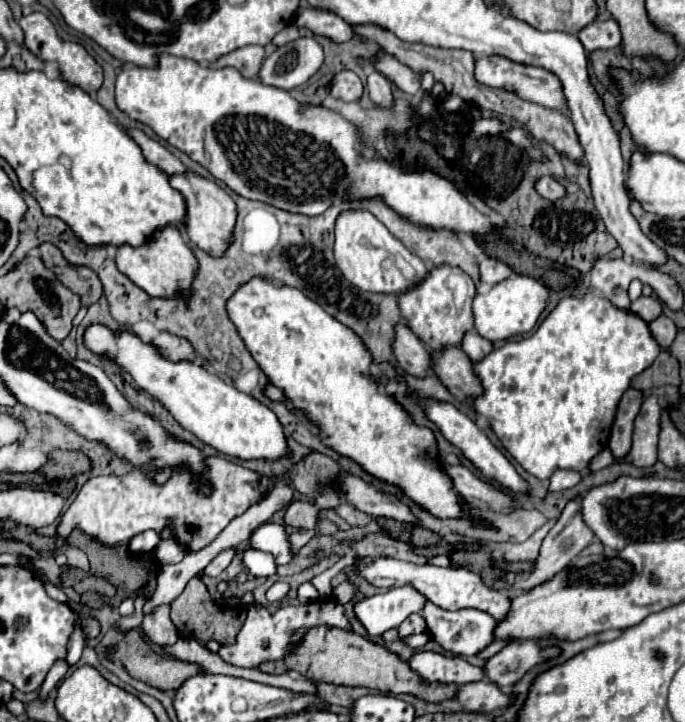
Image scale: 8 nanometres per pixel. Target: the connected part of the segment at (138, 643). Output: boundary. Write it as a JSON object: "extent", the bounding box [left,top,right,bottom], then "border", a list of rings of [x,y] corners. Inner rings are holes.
{"extent":[112,630,204,690],"border":[[[130,630],[130,632],[124,634],[124,638],[116,644],[116,650],[114,650],[114,654],[112,654],[112,660],[114,660],[114,662],[120,660],[120,662],[126,666],[126,670],[128,670],[128,674],[130,674],[132,678],[142,680],[142,682],[146,682],[148,686],[154,686],[154,688],[158,688],[158,690],[176,690],[176,688],[180,688],[180,684],[184,684],[184,680],[188,680],[188,678],[192,678],[192,676],[204,672],[204,668],[198,666],[198,664],[180,662],[180,660],[172,660],[172,658],[164,658],[164,656],[156,654],[156,652],[150,648],[150,644],[146,644],[146,640],[140,636],[138,630]]]}

